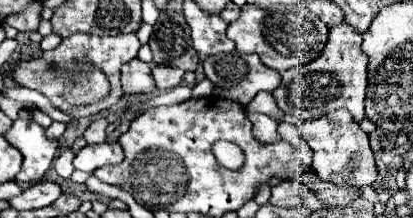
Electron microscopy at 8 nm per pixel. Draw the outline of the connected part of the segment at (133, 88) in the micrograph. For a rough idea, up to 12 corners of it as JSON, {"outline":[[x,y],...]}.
{"outline":[[132,59],[122,67],[128,95],[156,91],[150,63]]}

